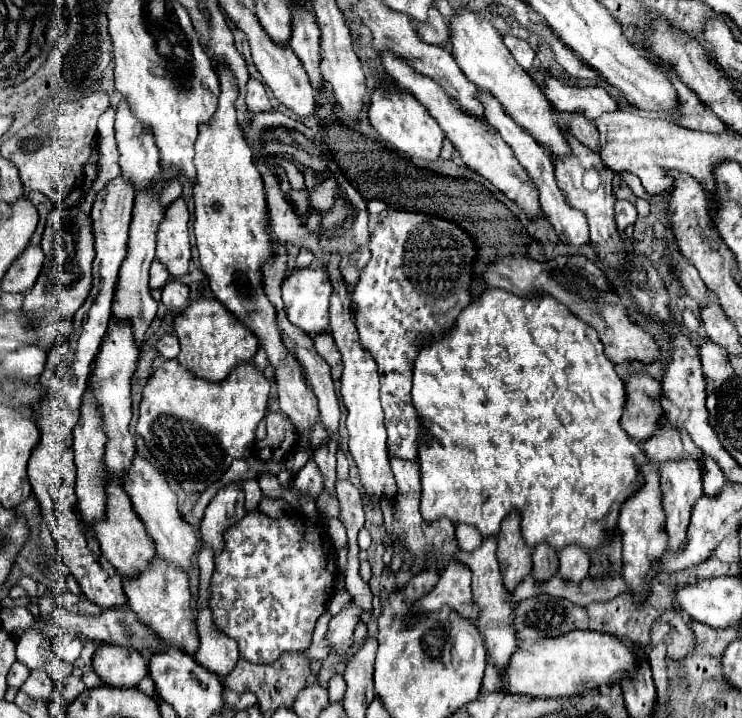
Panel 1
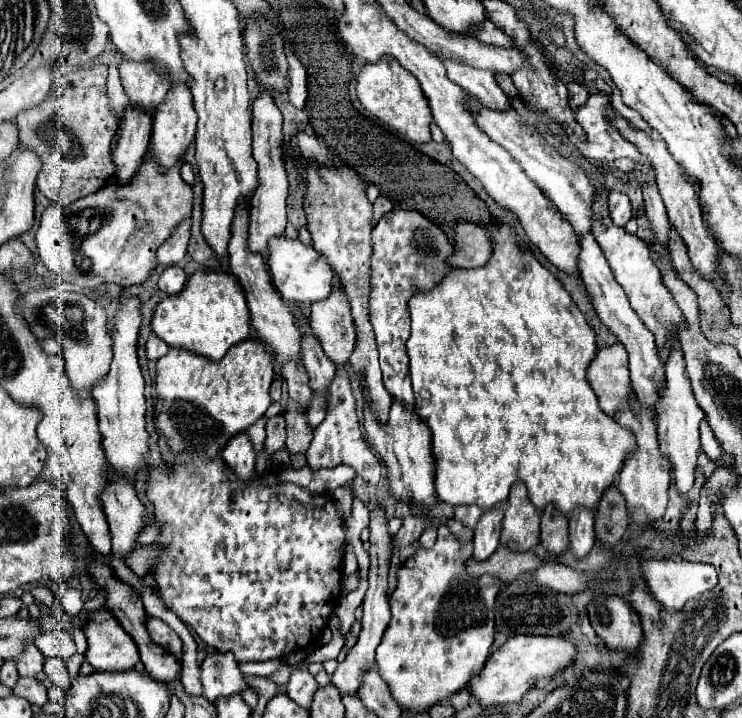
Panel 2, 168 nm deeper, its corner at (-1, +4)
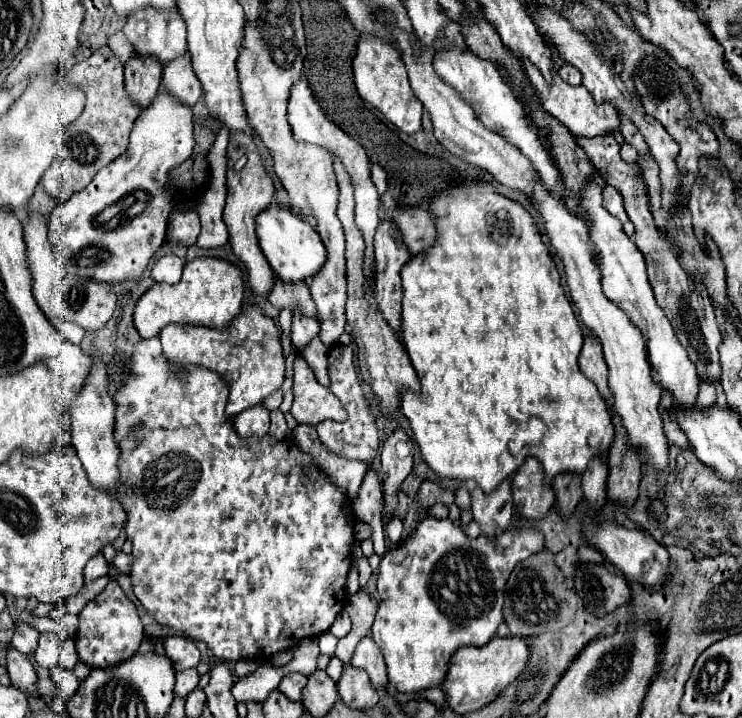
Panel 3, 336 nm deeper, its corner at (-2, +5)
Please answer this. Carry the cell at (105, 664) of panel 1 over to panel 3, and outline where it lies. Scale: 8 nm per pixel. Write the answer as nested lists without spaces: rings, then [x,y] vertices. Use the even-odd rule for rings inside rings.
[[[109,581],[107,587],[79,613],[79,633],[75,643],[77,643],[79,661],[87,663],[89,667],[107,669],[111,665],[117,665],[119,661],[129,659],[131,655],[137,653],[143,637],[145,631],[137,615],[137,609],[127,599],[117,581]]]

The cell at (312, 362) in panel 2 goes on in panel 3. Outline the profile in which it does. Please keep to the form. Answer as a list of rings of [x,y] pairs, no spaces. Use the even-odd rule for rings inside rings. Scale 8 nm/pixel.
[[[297,311],[293,313],[293,327],[291,327],[291,339],[293,339],[293,345],[295,349],[305,349],[311,339],[319,333],[319,323],[315,319],[309,319],[309,317],[303,317],[299,315]]]

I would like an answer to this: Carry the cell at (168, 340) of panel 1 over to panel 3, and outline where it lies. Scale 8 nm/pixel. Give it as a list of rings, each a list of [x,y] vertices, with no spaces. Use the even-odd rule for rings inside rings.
[[[159,337],[143,339],[135,345],[131,357],[131,373],[127,375],[123,385],[117,391],[117,423],[115,423],[115,439],[121,449],[121,505],[127,513],[125,533],[133,543],[133,565],[131,565],[131,581],[137,599],[143,607],[155,617],[157,623],[167,625],[179,633],[185,633],[189,639],[203,641],[215,657],[225,661],[269,661],[275,653],[297,647],[303,639],[319,637],[325,633],[335,617],[345,607],[345,577],[351,567],[351,547],[355,541],[355,517],[349,499],[327,479],[325,475],[311,475],[319,471],[313,463],[311,455],[303,453],[291,439],[275,441],[269,435],[259,439],[241,439],[233,429],[233,419],[225,415],[227,403],[227,387],[221,377],[203,367],[191,366],[176,374],[175,365],[171,365],[161,355]]]

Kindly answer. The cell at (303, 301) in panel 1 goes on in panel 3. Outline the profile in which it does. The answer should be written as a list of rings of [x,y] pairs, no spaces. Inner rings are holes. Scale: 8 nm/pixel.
[[[271,205],[261,213],[261,217],[257,217],[257,237],[261,251],[271,263],[275,275],[289,285],[309,281],[319,273],[319,269],[327,261],[327,249],[323,247],[319,233],[309,223],[301,221],[299,215],[295,215],[285,207]]]

